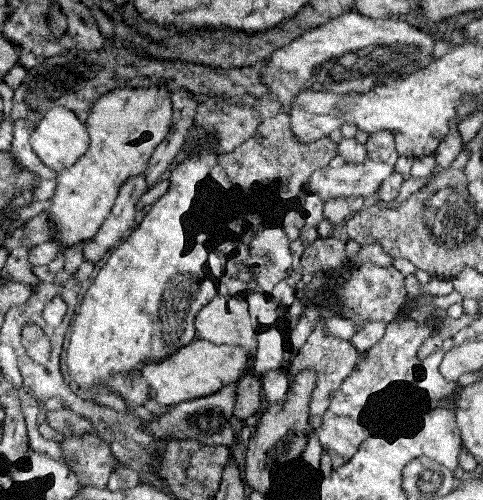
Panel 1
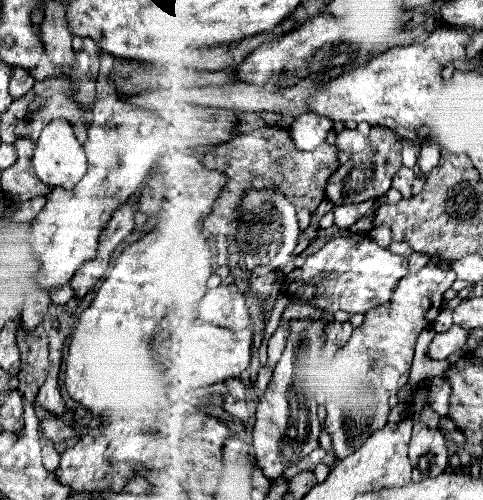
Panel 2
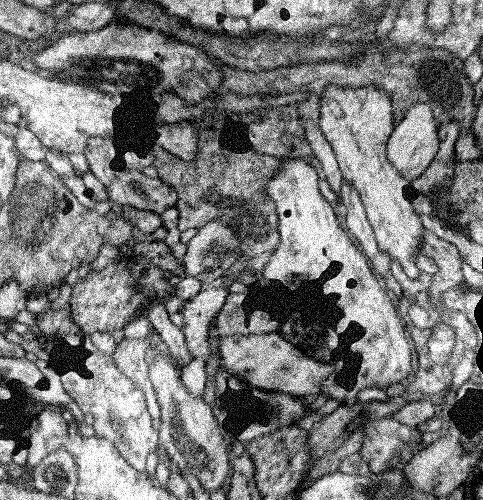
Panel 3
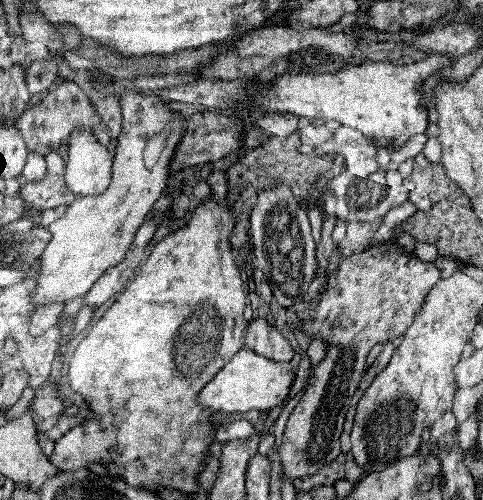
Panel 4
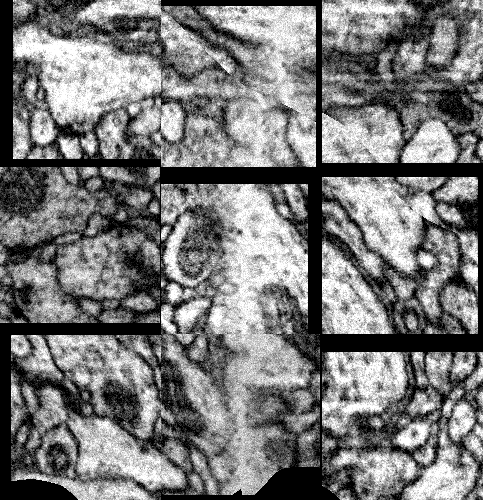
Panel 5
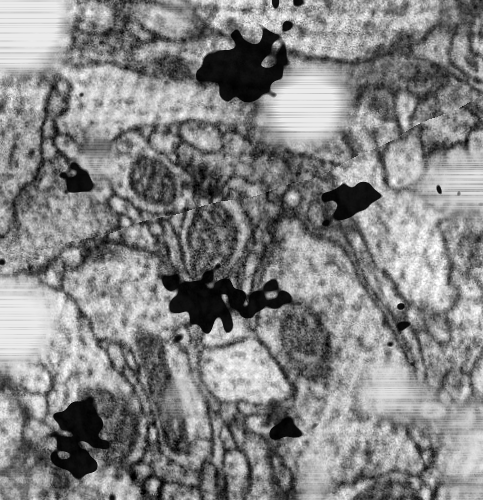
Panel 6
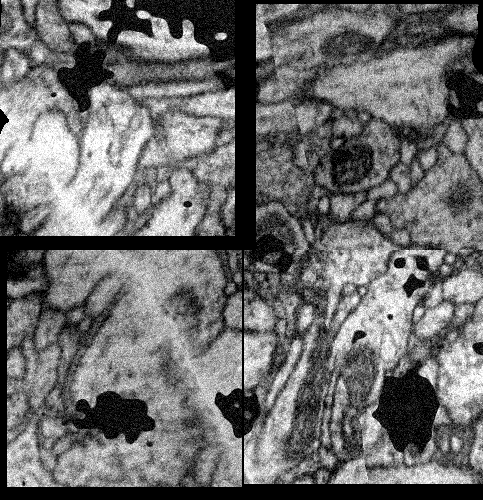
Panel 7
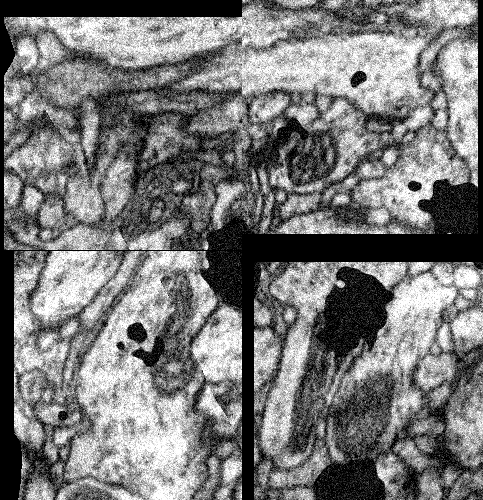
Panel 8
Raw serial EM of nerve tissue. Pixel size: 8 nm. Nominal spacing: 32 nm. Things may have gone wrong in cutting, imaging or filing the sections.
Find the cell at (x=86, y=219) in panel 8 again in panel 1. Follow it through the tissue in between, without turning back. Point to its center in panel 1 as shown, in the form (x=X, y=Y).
(x=59, y=141)

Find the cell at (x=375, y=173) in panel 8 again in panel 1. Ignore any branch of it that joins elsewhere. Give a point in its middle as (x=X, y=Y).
(x=391, y=189)

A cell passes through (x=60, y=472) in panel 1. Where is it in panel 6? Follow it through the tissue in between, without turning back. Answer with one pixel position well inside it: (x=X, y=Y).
(x=460, y=456)

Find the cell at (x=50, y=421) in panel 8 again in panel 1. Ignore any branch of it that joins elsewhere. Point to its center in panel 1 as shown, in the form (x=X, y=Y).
(x=69, y=423)

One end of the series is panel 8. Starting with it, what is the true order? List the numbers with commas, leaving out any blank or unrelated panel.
8, 6, 4, 7, 2, 5, 3, 1

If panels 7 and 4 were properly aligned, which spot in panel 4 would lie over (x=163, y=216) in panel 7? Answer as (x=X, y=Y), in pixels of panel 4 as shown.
(x=201, y=216)

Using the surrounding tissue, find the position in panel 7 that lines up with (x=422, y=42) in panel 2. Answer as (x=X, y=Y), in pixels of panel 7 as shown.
(x=434, y=45)

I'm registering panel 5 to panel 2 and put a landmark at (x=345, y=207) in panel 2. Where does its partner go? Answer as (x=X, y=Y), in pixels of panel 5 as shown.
(x=141, y=192)

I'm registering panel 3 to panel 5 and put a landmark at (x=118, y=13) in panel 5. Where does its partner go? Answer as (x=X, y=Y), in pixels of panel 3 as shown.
(x=91, y=55)

